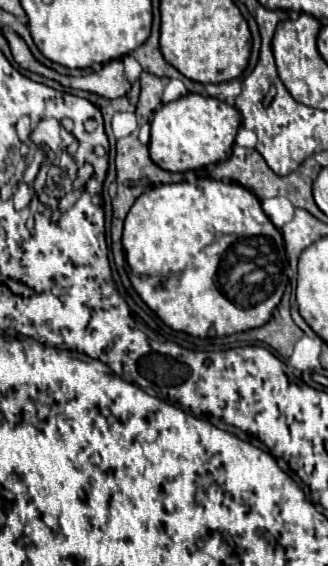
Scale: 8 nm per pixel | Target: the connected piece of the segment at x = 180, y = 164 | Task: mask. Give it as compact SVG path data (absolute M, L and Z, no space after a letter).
M187 93L181 99L163 103L155 113L151 121L151 139L149 139L149 153L157 167L165 171L189 171L189 169L201 169L209 163L225 161L229 159L229 153L233 149L233 141L237 135L237 129L241 125L239 111L219 101L217 97L203 97L199 93Z

